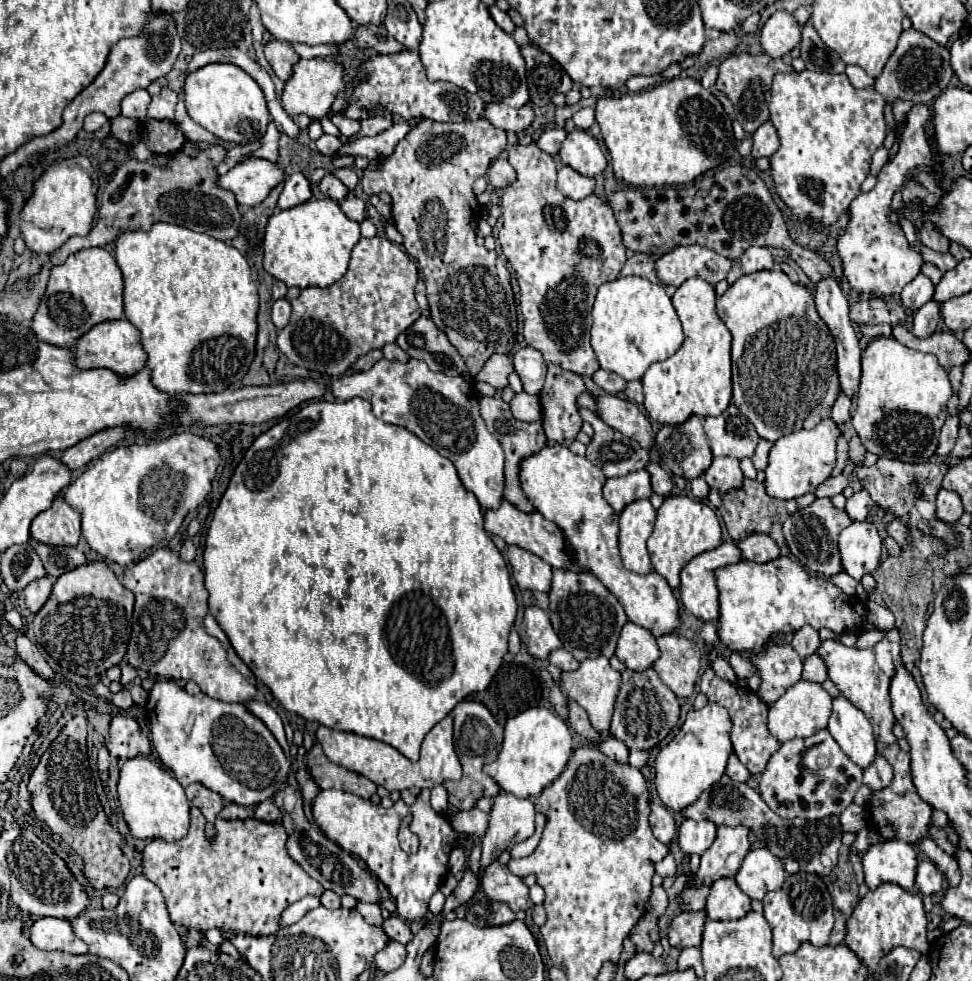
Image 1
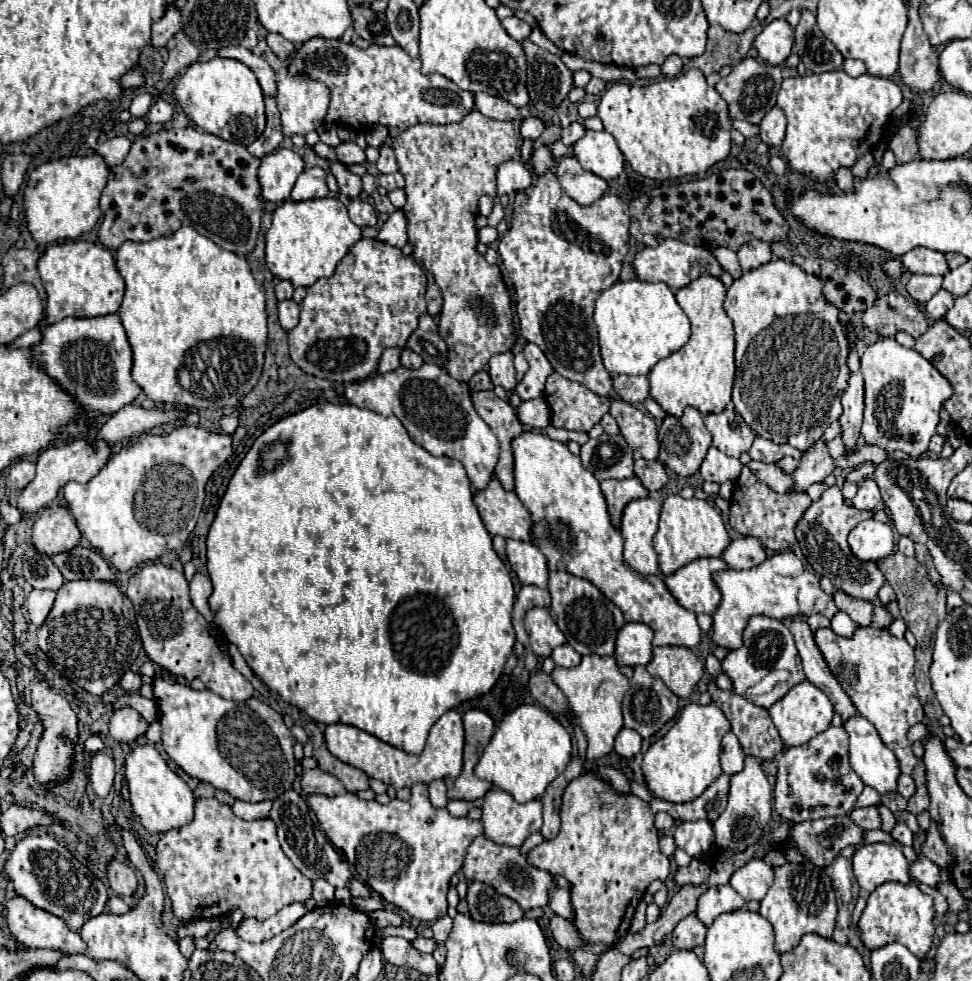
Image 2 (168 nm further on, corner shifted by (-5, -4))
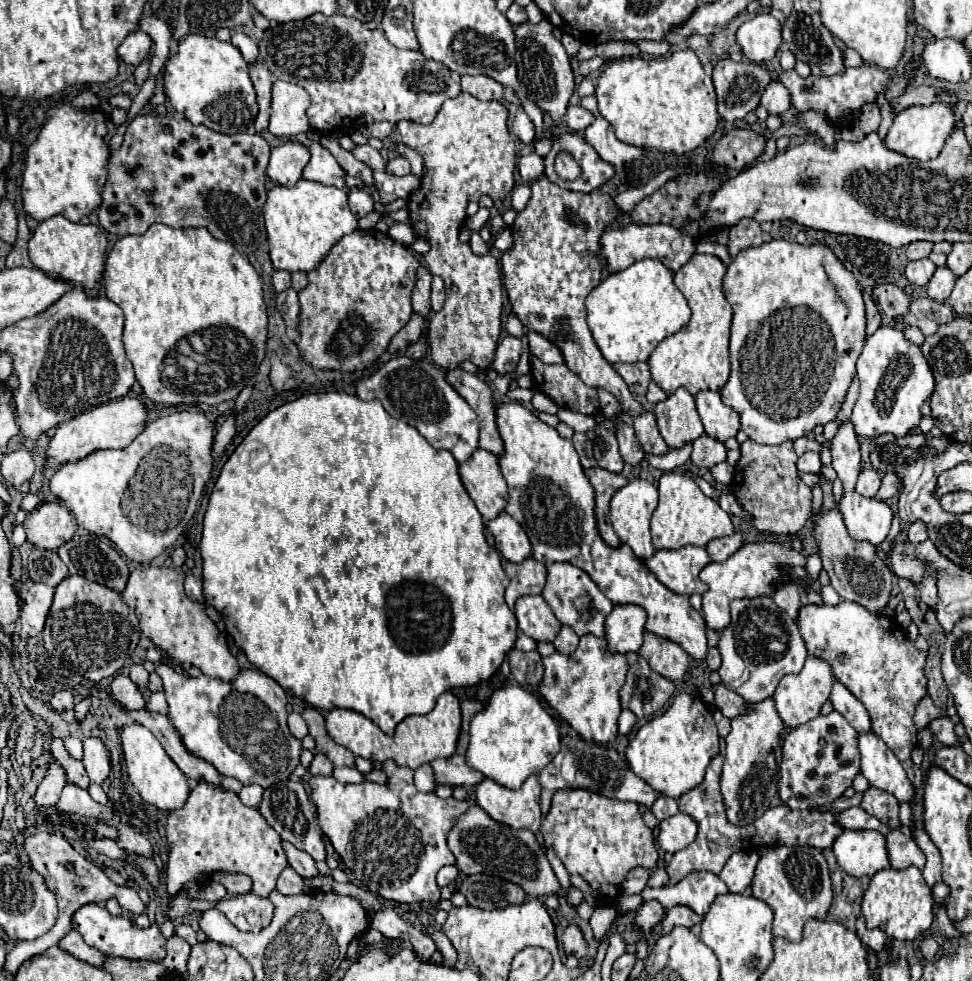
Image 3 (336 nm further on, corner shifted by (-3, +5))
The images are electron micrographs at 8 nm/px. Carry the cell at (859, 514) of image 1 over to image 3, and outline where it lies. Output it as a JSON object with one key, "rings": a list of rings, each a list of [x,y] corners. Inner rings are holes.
{"rings":[[[867,468],[867,470],[861,470],[857,484],[855,484],[855,492],[859,492],[865,498],[873,498],[879,490],[879,484],[881,484],[879,474],[873,468]]]}

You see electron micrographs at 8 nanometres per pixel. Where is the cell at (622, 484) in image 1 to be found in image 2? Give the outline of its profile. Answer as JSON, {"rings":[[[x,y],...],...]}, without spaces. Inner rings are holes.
{"rings":[[[629,477],[629,479],[623,479],[623,481],[605,479],[605,481],[601,481],[601,491],[607,499],[611,525],[615,529],[621,525],[621,513],[623,513],[625,505],[633,499],[647,497],[647,489],[643,487],[643,483],[637,477]]]}

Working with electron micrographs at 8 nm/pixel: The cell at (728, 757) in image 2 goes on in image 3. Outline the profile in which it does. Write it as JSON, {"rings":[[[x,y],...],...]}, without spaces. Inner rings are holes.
{"rings":[[[715,710],[713,716],[715,716],[715,724],[717,724],[717,730],[719,730],[719,736],[721,736],[721,738],[727,738],[727,734],[729,734],[729,730],[731,730],[731,720],[725,718],[719,710]]]}

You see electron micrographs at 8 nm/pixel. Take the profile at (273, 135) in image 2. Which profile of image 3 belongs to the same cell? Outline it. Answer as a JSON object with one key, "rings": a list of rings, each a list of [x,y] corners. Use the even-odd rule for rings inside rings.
{"rings":[[[261,64],[249,66],[249,74],[257,92],[257,104],[259,104],[259,114],[255,118],[255,132],[267,130],[269,116],[271,116],[271,86],[273,86],[273,74]]]}

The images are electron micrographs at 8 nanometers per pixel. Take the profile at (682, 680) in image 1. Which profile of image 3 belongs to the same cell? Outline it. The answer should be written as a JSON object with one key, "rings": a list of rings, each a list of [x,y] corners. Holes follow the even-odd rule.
{"rings":[[[645,632],[639,656],[643,656],[655,672],[673,682],[681,680],[689,668],[689,654],[679,644],[649,632]]]}

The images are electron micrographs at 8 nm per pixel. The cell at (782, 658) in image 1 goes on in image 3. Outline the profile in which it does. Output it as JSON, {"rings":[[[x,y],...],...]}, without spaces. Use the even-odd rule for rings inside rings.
{"rings":[[[769,596],[733,600],[731,624],[721,632],[717,648],[723,660],[719,674],[725,686],[731,686],[733,680],[739,680],[745,670],[751,672],[749,680],[735,690],[747,702],[761,702],[769,698],[785,674],[797,674],[803,668],[803,662],[809,654],[797,624],[783,610],[777,610]]]}

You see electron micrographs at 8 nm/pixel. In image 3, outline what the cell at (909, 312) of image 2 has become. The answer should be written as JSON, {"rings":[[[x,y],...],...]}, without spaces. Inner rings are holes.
{"rings":[[[915,298],[915,300],[911,300],[907,314],[895,318],[895,324],[917,326],[925,336],[929,336],[937,330],[939,324],[951,322],[953,318],[955,318],[955,314],[949,306],[935,302],[931,298]]]}

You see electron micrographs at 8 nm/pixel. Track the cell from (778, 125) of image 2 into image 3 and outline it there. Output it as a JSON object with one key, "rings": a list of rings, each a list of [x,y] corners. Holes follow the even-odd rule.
{"rings":[[[771,82],[761,98],[761,106],[767,108],[769,116],[781,116],[791,108],[789,92],[779,82]]]}

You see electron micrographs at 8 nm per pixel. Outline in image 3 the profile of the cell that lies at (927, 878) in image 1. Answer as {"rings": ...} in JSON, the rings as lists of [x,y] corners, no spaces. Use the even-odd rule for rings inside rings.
{"rings":[[[891,828],[887,834],[887,850],[889,850],[889,860],[893,868],[903,870],[909,866],[917,866],[917,868],[925,866],[925,854],[917,846],[917,842],[905,836],[897,828]]]}

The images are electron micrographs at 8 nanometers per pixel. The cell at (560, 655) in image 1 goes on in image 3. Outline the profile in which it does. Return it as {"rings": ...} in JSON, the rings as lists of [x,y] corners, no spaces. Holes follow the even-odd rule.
{"rings":[[[563,626],[553,642],[555,650],[561,654],[573,654],[577,650],[577,644],[579,644],[579,636],[569,626]]]}

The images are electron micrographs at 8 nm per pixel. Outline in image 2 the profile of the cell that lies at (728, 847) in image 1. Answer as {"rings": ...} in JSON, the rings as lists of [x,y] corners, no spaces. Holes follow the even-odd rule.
{"rings":[[[747,755],[743,771],[731,775],[729,803],[727,803],[725,811],[713,823],[717,845],[723,853],[731,853],[735,849],[743,851],[745,847],[749,847],[761,839],[763,829],[771,819],[771,799],[773,799],[773,789],[767,781],[767,775],[761,769],[761,759]]]}

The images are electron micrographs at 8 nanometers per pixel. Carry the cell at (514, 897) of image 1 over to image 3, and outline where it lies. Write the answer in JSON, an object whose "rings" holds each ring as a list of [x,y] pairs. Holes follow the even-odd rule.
{"rings":[[[473,804],[469,808],[469,812],[459,818],[457,826],[449,832],[447,842],[449,842],[451,852],[457,858],[455,866],[463,874],[483,872],[483,874],[499,876],[503,880],[509,880],[509,882],[521,886],[525,890],[525,894],[529,894],[529,896],[539,898],[539,896],[555,894],[573,908],[577,908],[585,898],[583,892],[577,890],[575,886],[571,886],[569,892],[563,892],[549,860],[543,854],[543,848],[539,846],[539,842],[531,830],[515,830],[505,824],[499,824],[493,818],[489,818],[477,804]]]}

